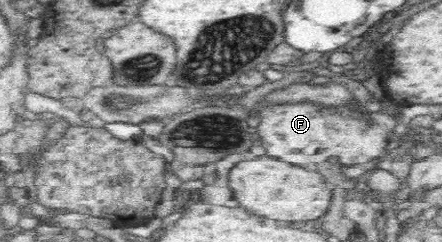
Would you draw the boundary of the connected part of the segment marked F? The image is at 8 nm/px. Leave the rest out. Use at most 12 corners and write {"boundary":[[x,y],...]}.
{"boundary":[[264,106],[254,134],[289,164],[376,163],[396,120]]}

